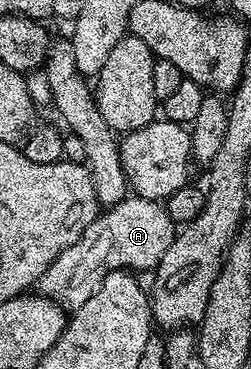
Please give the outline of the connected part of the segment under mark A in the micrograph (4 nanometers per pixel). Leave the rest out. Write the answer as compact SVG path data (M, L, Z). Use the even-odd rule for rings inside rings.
M129 197L112 207L101 210L96 220L87 227L42 273L38 284L39 294L52 299L65 309L75 309L86 305L90 297L102 285L104 278L111 271L129 270L151 272L162 261L162 253L170 249L170 241L174 241L178 227L168 216L168 212L154 199Z

